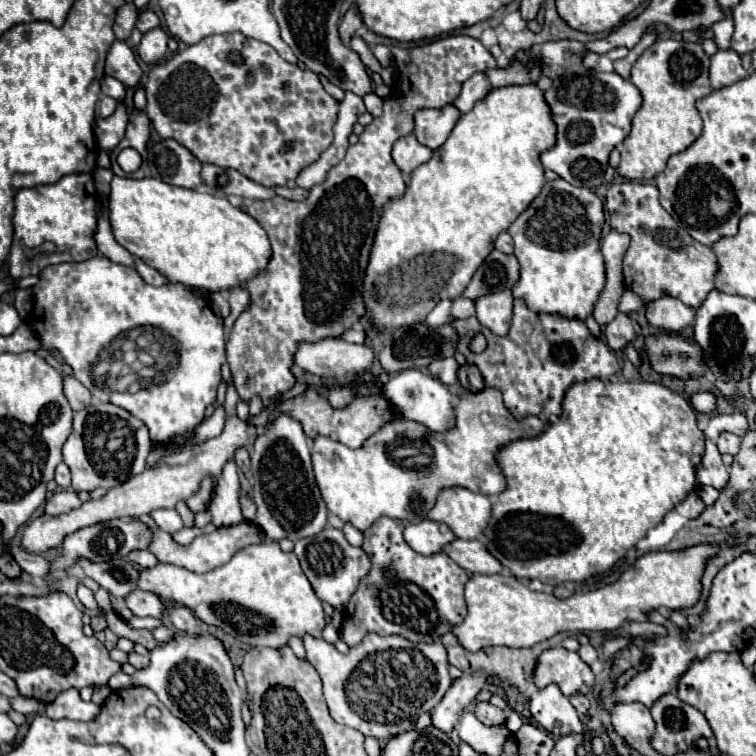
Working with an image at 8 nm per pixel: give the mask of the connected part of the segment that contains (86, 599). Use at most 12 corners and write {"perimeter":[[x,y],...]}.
{"perimeter":[[79,586],[77,598],[89,610],[97,610],[93,592]]}

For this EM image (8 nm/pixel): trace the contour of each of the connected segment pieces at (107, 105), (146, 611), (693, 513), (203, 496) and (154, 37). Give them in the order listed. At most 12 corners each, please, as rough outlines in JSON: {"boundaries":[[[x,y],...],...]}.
{"boundaries":[[[103,96],[99,102],[99,118],[115,112],[113,98]],[[133,590],[125,598],[135,616],[163,616],[163,600]],[[691,492],[677,508],[685,518],[697,518],[705,504]],[[201,482],[201,490],[187,500],[193,512],[207,510],[213,482]],[[161,28],[143,34],[137,54],[155,64],[167,52],[167,34]]]}

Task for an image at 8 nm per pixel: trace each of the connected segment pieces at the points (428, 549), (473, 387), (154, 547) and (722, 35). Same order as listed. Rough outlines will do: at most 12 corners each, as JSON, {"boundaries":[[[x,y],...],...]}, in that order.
{"boundaries":[[[407,524],[407,544],[423,556],[439,554],[457,536],[447,524]],[[469,364],[461,366],[459,382],[467,392],[485,388],[481,372]],[[253,522],[221,526],[177,544],[151,528],[147,550],[195,574],[219,568],[267,536]],[[731,10],[725,20],[713,28],[715,42],[721,50],[729,48],[733,34]]]}

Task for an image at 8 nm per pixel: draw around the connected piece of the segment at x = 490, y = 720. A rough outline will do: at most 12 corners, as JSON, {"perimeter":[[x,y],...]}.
{"perimeter":[[475,702],[473,712],[485,726],[503,726],[505,712],[489,702]]}

